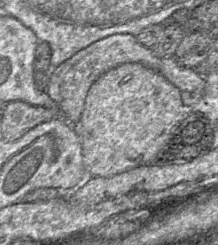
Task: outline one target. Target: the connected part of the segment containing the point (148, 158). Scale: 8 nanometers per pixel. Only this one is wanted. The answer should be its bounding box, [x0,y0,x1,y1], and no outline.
[73,63,183,177]

